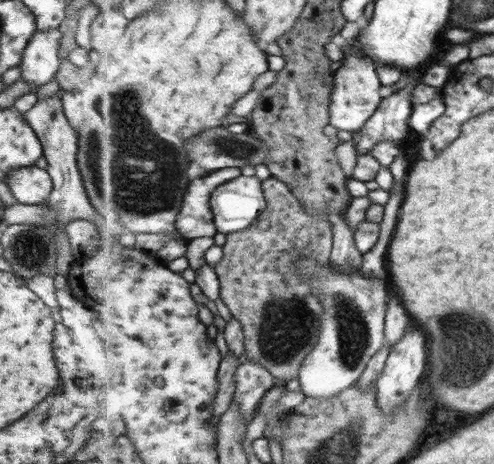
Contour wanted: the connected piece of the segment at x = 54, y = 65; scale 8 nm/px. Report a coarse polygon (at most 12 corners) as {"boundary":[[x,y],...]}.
{"boundary":[[57,29],[34,31],[18,65],[38,87],[59,66]]}

